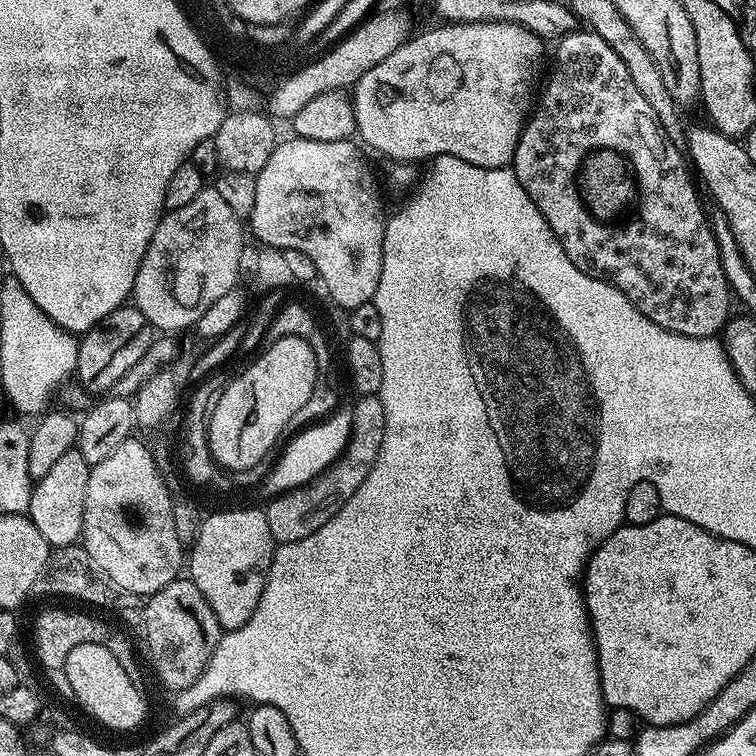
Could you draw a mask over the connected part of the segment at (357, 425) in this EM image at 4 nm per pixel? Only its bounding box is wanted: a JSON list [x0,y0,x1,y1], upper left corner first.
[263,395,386,545]

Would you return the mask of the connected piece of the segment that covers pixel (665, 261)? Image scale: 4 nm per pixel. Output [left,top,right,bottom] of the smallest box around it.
[510,30,734,338]

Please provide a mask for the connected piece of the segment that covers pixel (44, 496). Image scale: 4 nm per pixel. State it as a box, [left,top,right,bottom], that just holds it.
[27,447,91,549]

